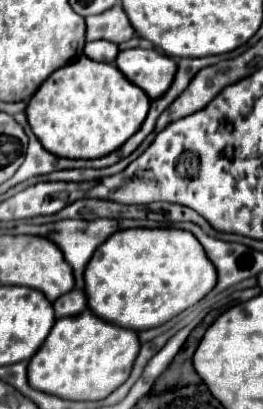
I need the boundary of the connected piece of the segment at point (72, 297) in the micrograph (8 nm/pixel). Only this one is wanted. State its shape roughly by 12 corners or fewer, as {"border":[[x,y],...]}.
{"border":[[73,289],[53,303],[55,317],[73,317],[87,309],[83,291]]}

